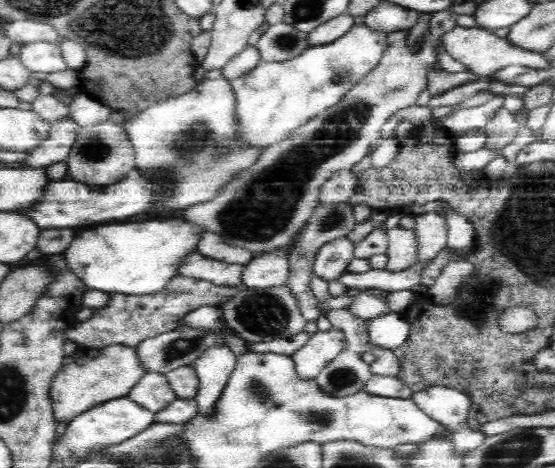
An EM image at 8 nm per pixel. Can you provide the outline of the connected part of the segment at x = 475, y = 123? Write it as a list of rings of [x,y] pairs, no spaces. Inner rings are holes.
[[[491,98],[487,103],[468,108],[457,108],[443,119],[443,127],[450,134],[460,132],[471,132],[484,128],[487,122],[493,117],[499,101]]]

